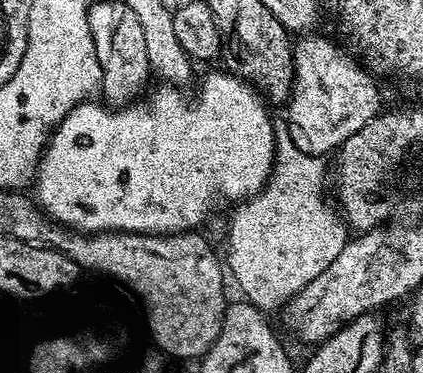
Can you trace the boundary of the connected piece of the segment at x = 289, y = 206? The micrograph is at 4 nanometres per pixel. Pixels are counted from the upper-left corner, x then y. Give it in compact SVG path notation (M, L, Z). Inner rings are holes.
M282 130L277 132L276 158L274 161L274 169L270 173L270 180L266 182L266 186L263 187L257 195L248 199L246 202L243 202L241 206L235 210L239 211L235 213L234 220L230 223L230 263L228 259L229 274L232 276L233 282L235 279L235 281L238 282L239 289L246 294L243 296L245 296L249 302L253 303L254 306L263 309L271 309L270 307L278 307L278 309L285 308L286 304L293 299L294 295L300 289L304 289L310 281L316 281L316 277L320 277L320 273L324 273L324 271L332 265L332 261L336 261L336 257L340 257L340 253L348 241L348 234L346 235L346 231L348 232L347 224L340 221L340 219L338 223L337 217L334 216L335 208L333 206L330 208L329 205L326 204L326 175L328 179L328 167L325 167L325 165L321 163L321 161L323 161L321 158L307 153L298 143L297 145L290 140L288 132Z

